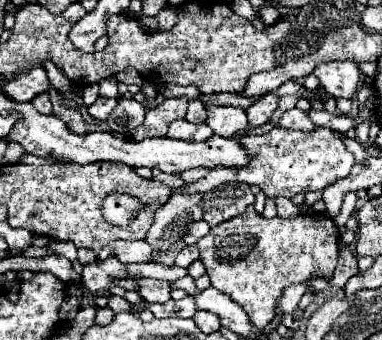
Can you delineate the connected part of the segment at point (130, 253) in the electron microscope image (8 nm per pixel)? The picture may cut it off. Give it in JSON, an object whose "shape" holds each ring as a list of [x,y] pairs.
{"shape":[[[116,240],[116,242],[112,242],[100,250],[98,260],[106,260],[108,256],[114,256],[122,264],[126,264],[126,262],[150,262],[150,252],[152,252],[152,248],[144,240],[140,240],[140,242]]]}

